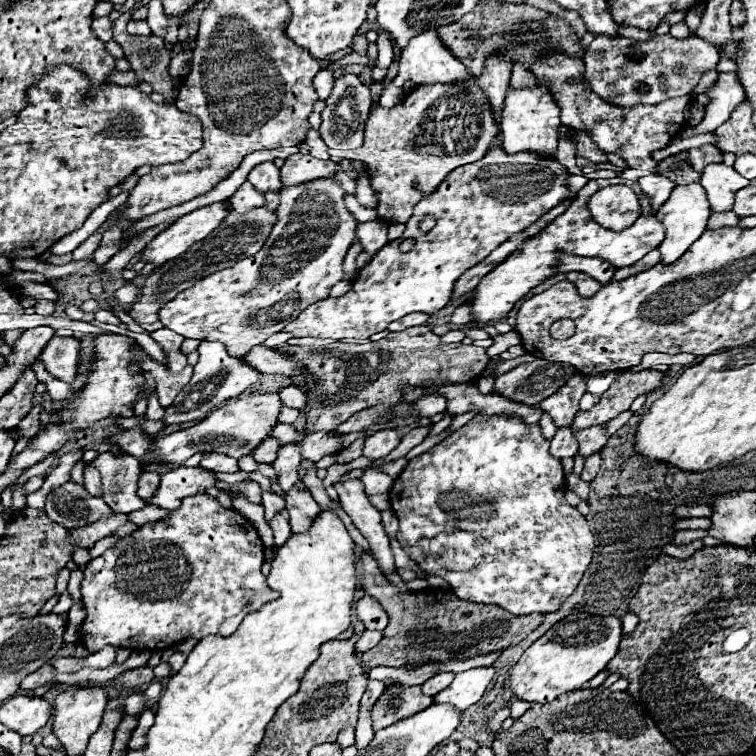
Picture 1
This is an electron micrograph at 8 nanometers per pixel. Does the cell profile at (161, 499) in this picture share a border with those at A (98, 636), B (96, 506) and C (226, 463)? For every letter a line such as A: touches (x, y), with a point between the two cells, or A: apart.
A: touches (185, 498)
B: apart
C: touches (207, 469)

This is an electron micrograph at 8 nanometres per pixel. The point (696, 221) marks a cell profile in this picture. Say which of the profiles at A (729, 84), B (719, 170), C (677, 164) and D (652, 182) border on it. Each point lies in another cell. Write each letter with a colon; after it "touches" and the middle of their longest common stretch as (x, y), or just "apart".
A: apart
B: touches (706, 197)
C: touches (687, 183)
D: touches (666, 199)

